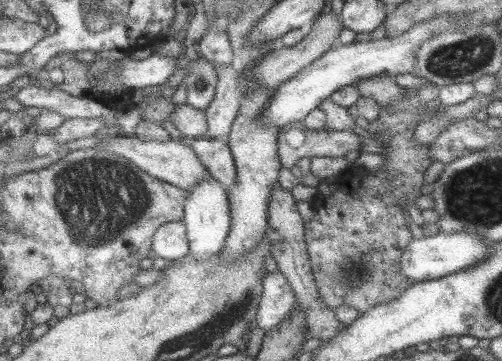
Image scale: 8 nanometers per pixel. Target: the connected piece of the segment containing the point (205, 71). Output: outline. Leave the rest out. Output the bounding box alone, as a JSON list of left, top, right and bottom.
[183,54,217,110]

